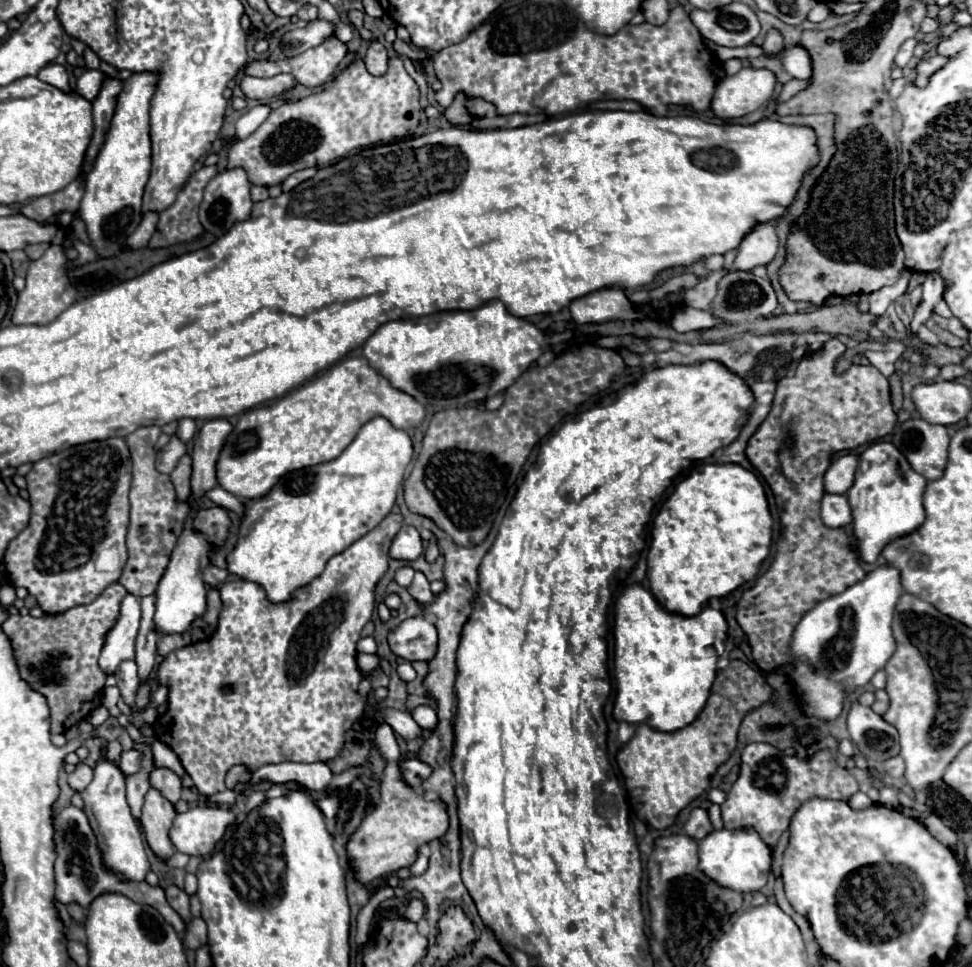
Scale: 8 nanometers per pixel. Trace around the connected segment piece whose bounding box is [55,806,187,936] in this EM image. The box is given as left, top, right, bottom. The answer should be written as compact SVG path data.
M67 806L63 812L59 812L55 816L55 848L57 848L57 860L55 860L57 890L55 890L55 898L61 904L77 902L83 908L87 908L93 902L93 898L97 898L99 894L121 892L121 894L129 896L133 902L147 904L147 906L153 906L155 910L159 910L159 914L163 914L165 922L169 922L179 936L183 936L187 932L187 924L183 922L183 918L167 904L163 888L149 886L147 882L123 882L123 878L119 874L109 874L103 868L101 850L97 848L95 834L93 834L89 820L87 820L83 810L79 810L75 806Z

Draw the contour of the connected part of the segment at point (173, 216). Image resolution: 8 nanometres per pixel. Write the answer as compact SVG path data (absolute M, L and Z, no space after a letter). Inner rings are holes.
M215 166L199 168L191 174L189 182L177 194L177 200L163 212L159 212L159 222L153 238L149 240L149 248L167 248L181 242L191 242L203 236L203 226L199 222L199 206L203 200L205 184L217 174ZM167 242L167 244L159 244Z

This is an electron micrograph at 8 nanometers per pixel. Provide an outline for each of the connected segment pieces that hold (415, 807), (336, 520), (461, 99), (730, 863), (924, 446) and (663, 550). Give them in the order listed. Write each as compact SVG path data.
M385 722L379 724L375 730L373 742L377 752L385 760L385 778L381 782L381 802L377 804L375 812L371 812L361 822L355 836L347 844L347 856L349 856L351 868L355 870L355 876L361 882L375 882L385 874L411 866L417 860L419 846L441 838L449 828L447 804L443 800L427 800L423 794L407 786L407 782L403 780L399 770L401 750L397 746L393 728Z
M383 416L371 418L335 460L291 472L275 484L267 496L245 502L247 512L241 524L241 536L235 550L227 556L229 572L261 584L273 602L289 600L299 586L305 586L323 572L325 562L331 556L343 552L349 544L365 536L391 512L411 456L413 442L405 430L391 426L391 422Z
M459 92L459 94L455 96L453 104L447 106L443 114L445 114L445 118L447 118L453 126L469 126L471 120L473 120L473 118L469 116L469 112L465 110L465 94L463 94L463 92Z
M753 828L741 830L713 830L703 838L699 846L699 870L707 874L719 886L727 886L735 892L757 892L767 884L771 872L771 848L761 840Z
M911 418L895 428L893 444L917 474L923 474L927 480L943 476L949 446L945 426L933 426L923 418Z
M699 464L683 478L653 520L651 546L647 554L647 580L655 598L669 610L695 616L709 598L721 598L755 578L771 548L769 504L759 478L739 464Z

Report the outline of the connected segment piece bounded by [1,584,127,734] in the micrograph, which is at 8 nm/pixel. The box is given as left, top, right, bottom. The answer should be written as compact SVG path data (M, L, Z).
M111 584L95 602L71 608L55 618L15 614L1 624L5 634L11 638L23 680L41 692L49 702L51 734L63 734L101 704L105 674L99 670L97 658L103 648L105 634L117 622L119 604L125 594L123 586Z

